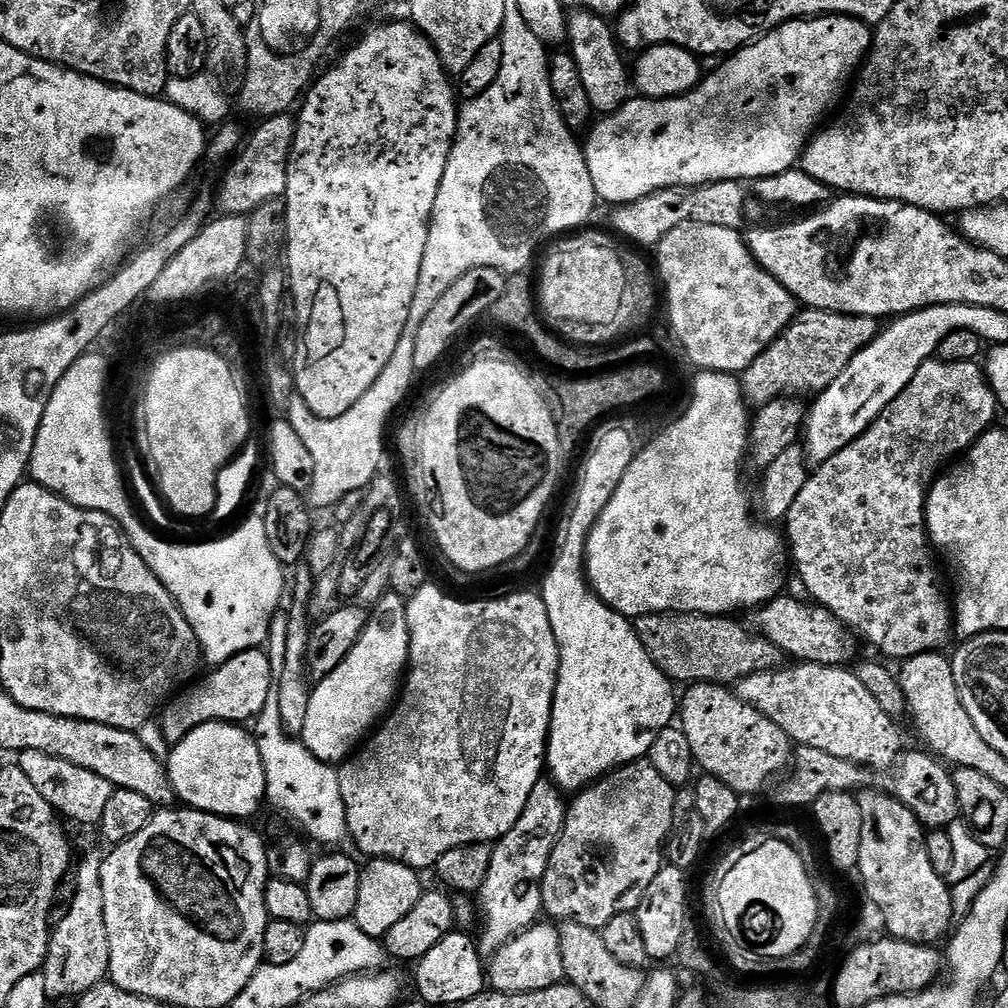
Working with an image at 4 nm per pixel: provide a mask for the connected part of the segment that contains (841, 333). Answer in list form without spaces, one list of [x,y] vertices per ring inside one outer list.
[[[817,308],[801,311],[788,329],[742,373],[745,401],[759,406],[804,394],[800,392],[825,392],[830,382],[846,370],[854,354],[861,352],[881,331],[881,321],[874,316],[847,316]]]

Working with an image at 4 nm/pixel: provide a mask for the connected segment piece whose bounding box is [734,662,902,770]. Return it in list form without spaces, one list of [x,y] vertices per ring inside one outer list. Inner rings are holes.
[[[797,663],[796,668],[777,667],[771,672],[755,672],[735,685],[734,692],[742,702],[756,708],[771,722],[776,723],[788,735],[793,745],[814,750],[826,750],[834,758],[846,758],[862,768],[879,770],[891,769],[902,755],[900,732],[896,729],[897,721],[866,691],[866,686],[858,682],[855,671],[844,666],[831,664]]]

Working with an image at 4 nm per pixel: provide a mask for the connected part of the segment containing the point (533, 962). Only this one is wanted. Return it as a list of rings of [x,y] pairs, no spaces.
[[[544,923],[533,924],[491,955],[488,978],[495,989],[502,992],[528,992],[557,984],[565,977],[559,929],[554,924]]]

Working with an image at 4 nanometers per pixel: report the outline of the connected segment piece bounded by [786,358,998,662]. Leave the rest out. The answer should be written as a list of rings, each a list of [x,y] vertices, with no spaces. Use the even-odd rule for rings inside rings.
[[[939,358],[927,360],[918,370],[918,374],[914,374],[914,378],[910,378],[910,386],[906,386],[906,390],[902,390],[902,394],[898,394],[898,398],[894,398],[894,402],[890,402],[890,406],[886,406],[884,413],[858,439],[850,442],[850,446],[846,446],[846,450],[838,450],[838,454],[834,454],[834,458],[819,465],[809,475],[806,486],[802,486],[802,494],[798,494],[798,498],[794,498],[794,506],[790,506],[786,517],[786,525],[788,524],[786,544],[787,547],[788,544],[792,547],[792,560],[796,563],[796,572],[800,575],[805,590],[813,596],[809,597],[819,607],[834,614],[834,618],[843,622],[845,628],[855,633],[861,641],[864,639],[866,643],[873,644],[881,652],[881,654],[879,653],[881,657],[889,656],[889,658],[884,657],[889,661],[903,662],[927,652],[940,652],[943,649],[943,644],[948,639],[953,639],[954,612],[949,601],[948,604],[944,601],[944,592],[940,589],[940,576],[936,573],[935,562],[932,561],[934,549],[928,539],[928,527],[924,525],[924,507],[928,501],[928,490],[932,486],[932,481],[936,479],[941,469],[951,465],[957,458],[963,457],[964,453],[975,444],[976,439],[997,423],[996,412],[998,413],[996,395],[988,384],[985,369],[979,363],[946,362]]]

